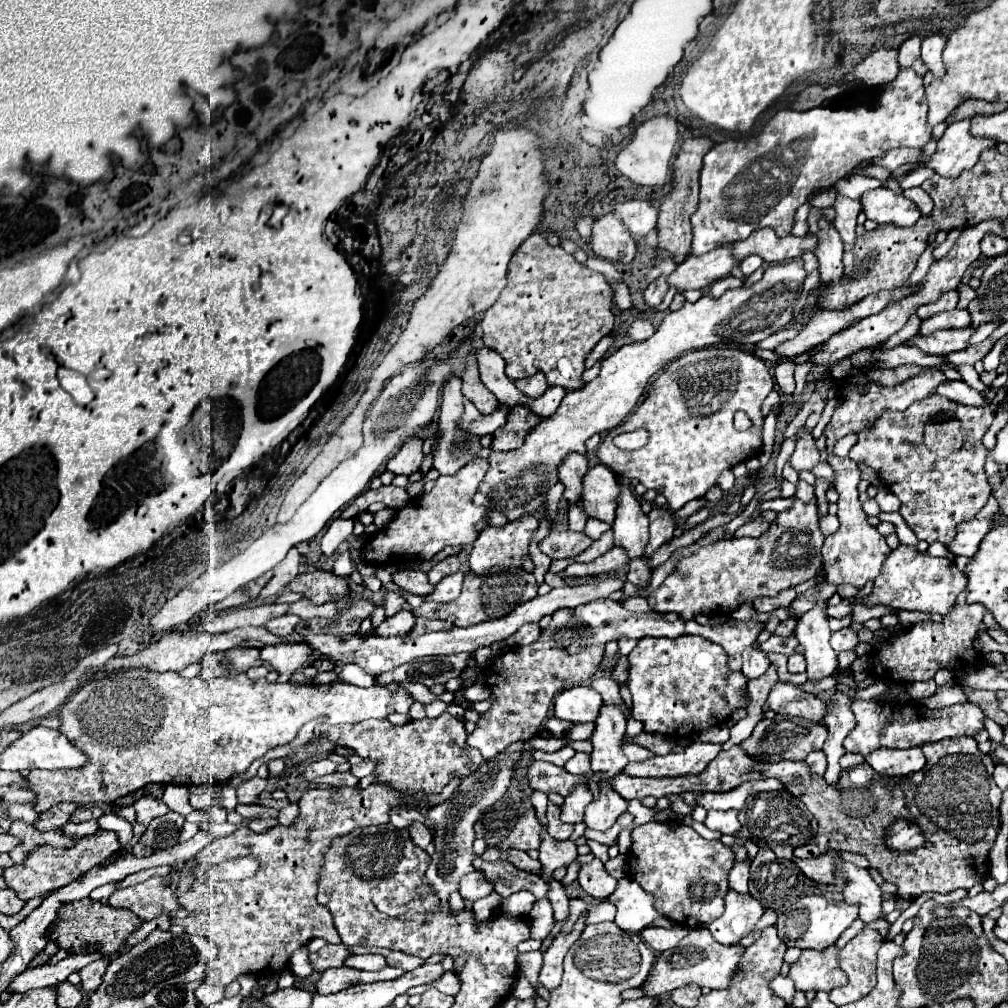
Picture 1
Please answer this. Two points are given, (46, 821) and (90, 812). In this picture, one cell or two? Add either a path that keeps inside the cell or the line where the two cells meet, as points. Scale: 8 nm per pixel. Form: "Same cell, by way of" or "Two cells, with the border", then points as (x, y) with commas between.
Two cells, with the border (69, 821), (70, 816), (72, 816), (73, 814), (73, 811), (76, 811), (76, 808), (79, 808), (79, 805)

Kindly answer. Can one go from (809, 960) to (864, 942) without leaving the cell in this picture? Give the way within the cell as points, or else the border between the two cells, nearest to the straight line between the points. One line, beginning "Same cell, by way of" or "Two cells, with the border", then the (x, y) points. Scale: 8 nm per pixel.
Two cells, with the border (828, 993), (830, 990), (845, 986), (849, 982), (848, 975), (840, 966), (840, 949)

